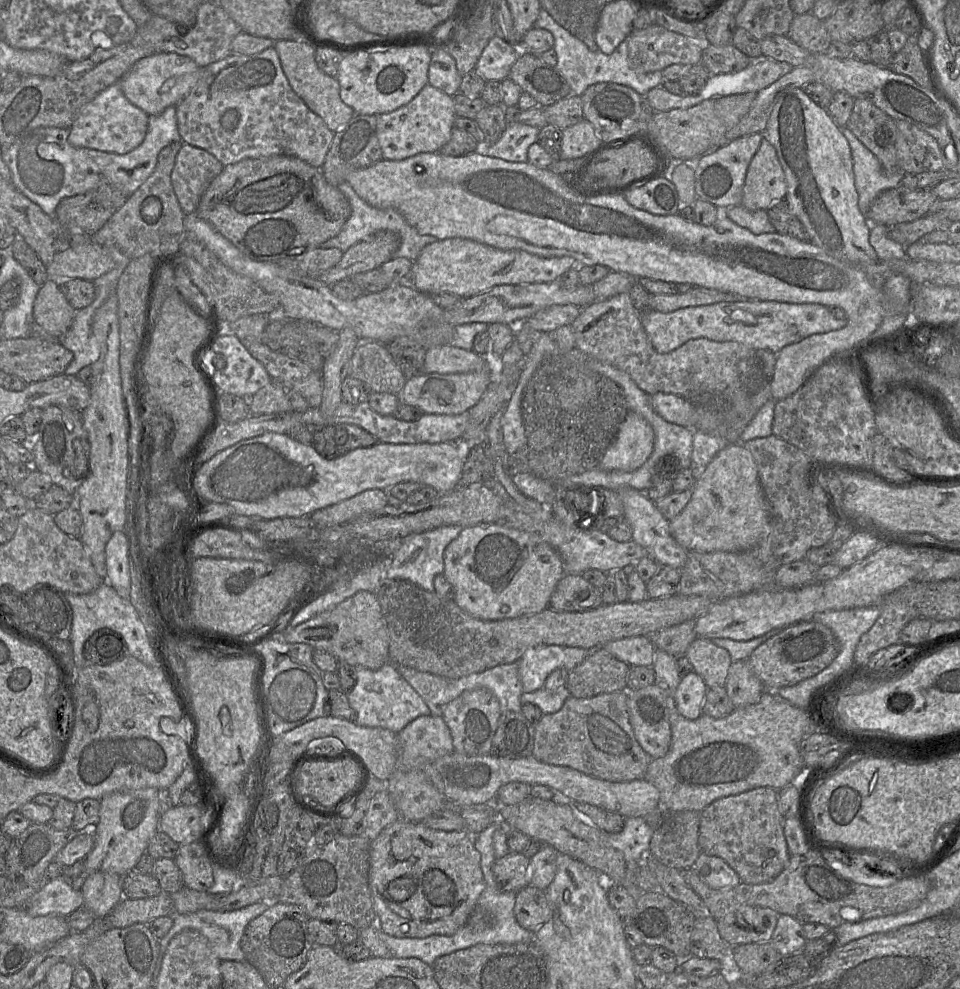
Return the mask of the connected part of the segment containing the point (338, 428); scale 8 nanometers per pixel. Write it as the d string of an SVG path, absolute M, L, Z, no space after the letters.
M344 423L312 428L312 446L324 458L335 459L357 448L373 446L377 439L364 429Z

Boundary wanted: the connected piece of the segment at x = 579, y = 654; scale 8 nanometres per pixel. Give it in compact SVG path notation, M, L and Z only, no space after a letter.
M538 645L527 649L518 661L523 692L541 689L547 677L557 669L572 671L590 653L585 648L560 645Z

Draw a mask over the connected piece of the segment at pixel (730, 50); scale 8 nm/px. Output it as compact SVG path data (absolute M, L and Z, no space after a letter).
M706 43L701 63L711 75L731 74L747 68L751 59L732 44L714 46Z

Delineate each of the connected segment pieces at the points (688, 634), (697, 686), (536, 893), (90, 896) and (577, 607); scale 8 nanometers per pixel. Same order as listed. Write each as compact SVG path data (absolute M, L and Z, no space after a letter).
M687 620L667 627L649 637L656 650L665 651L678 658L681 655L685 655L688 646L697 638L695 620Z
M694 671L681 677L674 692L675 709L689 720L699 718L708 691L704 680Z
M530 884L516 893L514 918L530 932L536 932L550 917L546 893Z
M107 872L87 875L81 889L83 906L96 918L108 915L122 900L121 880L121 876Z
M565 574L551 595L549 607L557 612L584 612L602 604L601 589L580 574Z

